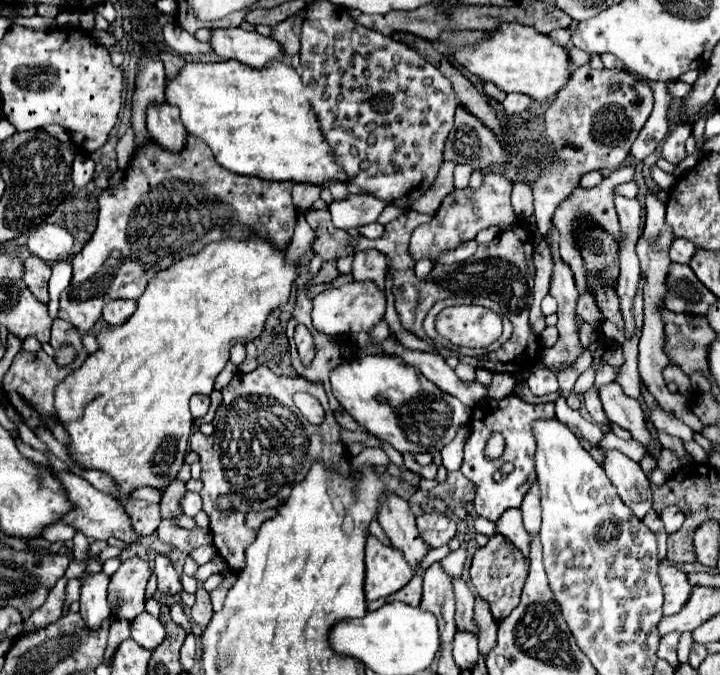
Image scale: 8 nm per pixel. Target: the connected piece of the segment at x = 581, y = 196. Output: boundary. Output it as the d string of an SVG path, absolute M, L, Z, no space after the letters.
M620 167L616 171L612 171L608 177L604 177L604 181L592 189L582 189L582 187L576 187L558 207L556 207L556 213L554 213L554 227L560 231L560 257L562 261L572 269L572 275L574 275L574 281L576 281L576 289L580 291L580 295L584 293L592 293L592 287L588 285L588 271L584 267L584 259L580 255L580 249L578 249L578 237L576 233L580 231L580 223L586 221L588 225L594 225L594 227L600 227L602 231L610 233L618 243L620 243L620 223L618 223L618 213L614 209L614 187L620 185L620 183L626 183L626 181L632 181L634 177L634 169L632 167Z

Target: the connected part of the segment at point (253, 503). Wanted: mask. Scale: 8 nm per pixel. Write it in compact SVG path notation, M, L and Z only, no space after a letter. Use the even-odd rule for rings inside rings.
M256 367L252 373L236 373L228 387L222 389L222 405L214 417L214 435L206 437L202 433L192 433L190 447L200 455L202 465L202 501L204 511L210 519L210 531L214 545L230 569L242 571L246 557L244 551L254 539L254 531L246 529L244 519L248 511L274 509L288 499L290 489L304 479L308 467L314 459L322 459L328 467L348 475L348 455L340 439L342 427L336 423L334 413L328 407L324 387L318 383L308 383L302 377L278 377L268 367ZM296 391L310 391L318 397L326 419L322 425L312 425L292 403ZM220 495L230 495L236 503L236 513L222 515L216 509L216 499Z

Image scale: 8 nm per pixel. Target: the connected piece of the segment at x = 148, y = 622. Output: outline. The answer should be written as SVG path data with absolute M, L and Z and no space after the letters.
M140 613L136 617L136 621L132 621L130 625L130 631L132 631L132 639L142 645L144 649L156 649L164 639L166 639L166 629L164 625L152 617L150 613Z

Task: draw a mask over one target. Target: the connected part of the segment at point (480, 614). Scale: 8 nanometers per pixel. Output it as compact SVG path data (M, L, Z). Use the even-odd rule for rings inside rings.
M478 597L476 599L476 605L474 605L474 619L480 627L480 655L488 655L494 647L496 647L496 621L492 619L490 611L488 611L488 605L482 603L482 599Z

